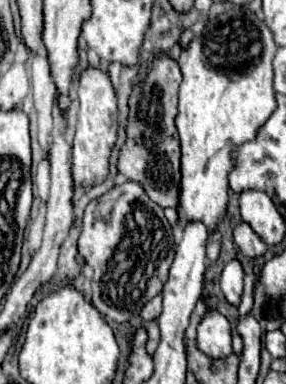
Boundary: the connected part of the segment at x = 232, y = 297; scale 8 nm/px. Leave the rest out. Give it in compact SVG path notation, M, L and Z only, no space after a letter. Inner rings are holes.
M237 259L225 265L223 275L221 275L221 291L231 305L239 307L241 293L243 293L243 267Z

